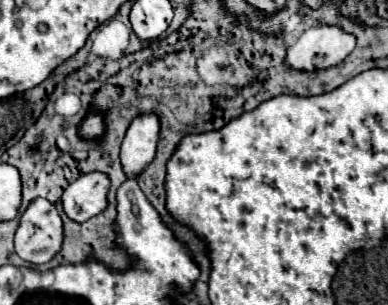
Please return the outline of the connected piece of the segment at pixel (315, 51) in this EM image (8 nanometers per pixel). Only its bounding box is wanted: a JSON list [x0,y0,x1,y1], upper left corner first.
[284,27,356,73]

